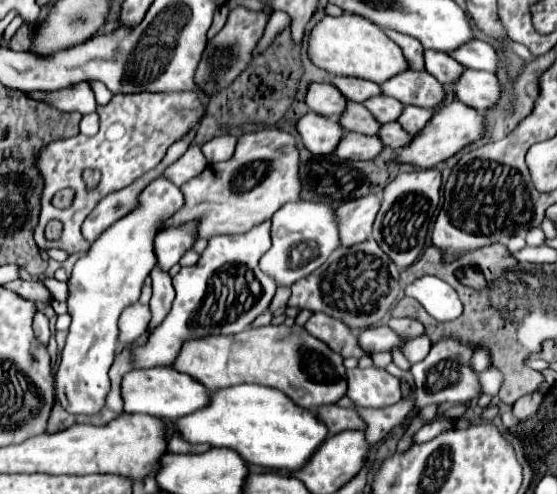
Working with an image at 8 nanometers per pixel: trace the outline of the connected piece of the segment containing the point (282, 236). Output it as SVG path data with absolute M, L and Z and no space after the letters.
M312 201L286 203L272 217L272 247L262 255L260 269L270 275L278 287L292 287L318 269L338 245L338 227L330 207Z

